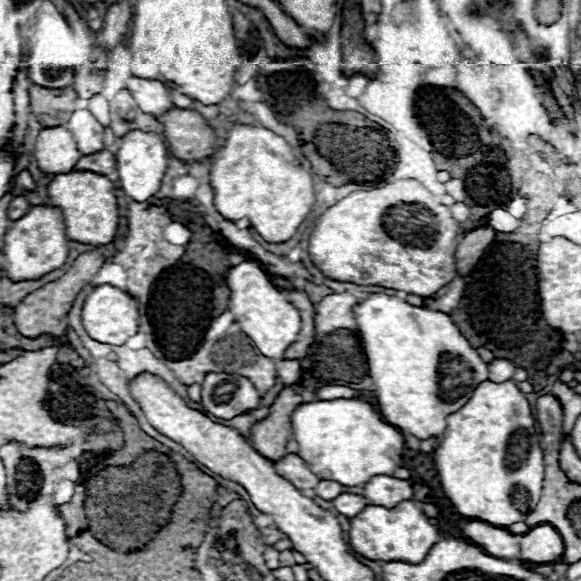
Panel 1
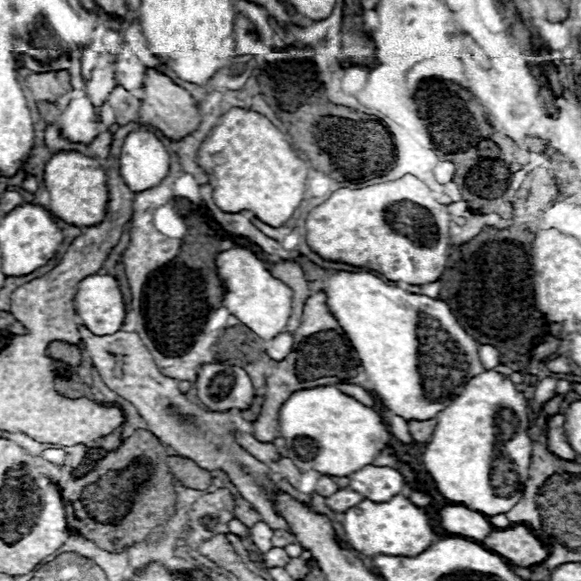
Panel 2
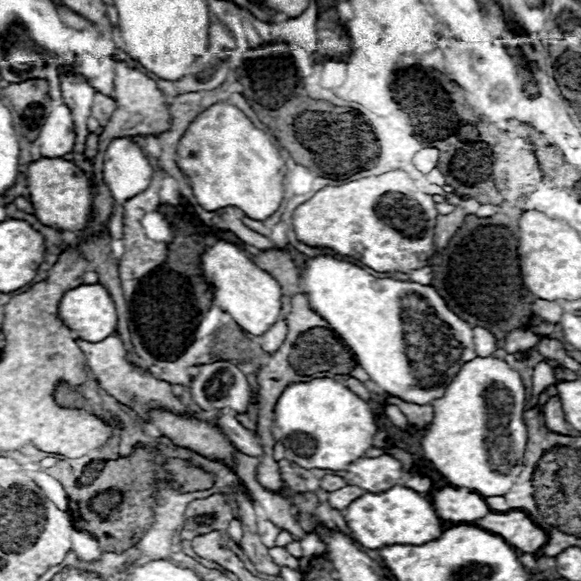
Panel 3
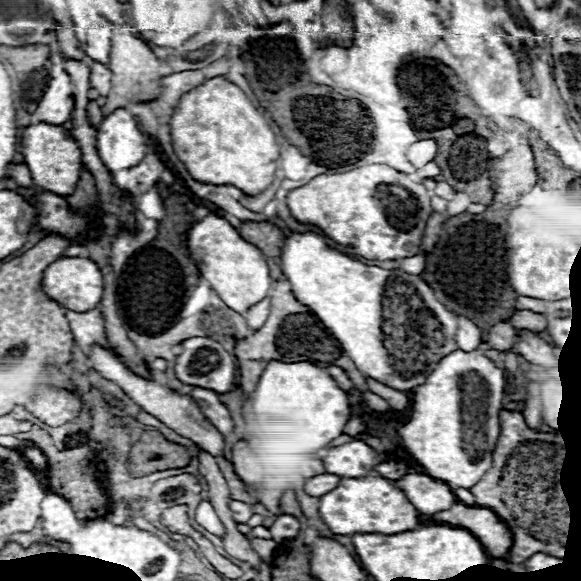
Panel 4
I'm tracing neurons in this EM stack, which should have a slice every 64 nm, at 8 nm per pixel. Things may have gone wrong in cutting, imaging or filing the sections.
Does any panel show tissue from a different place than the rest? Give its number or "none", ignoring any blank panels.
none

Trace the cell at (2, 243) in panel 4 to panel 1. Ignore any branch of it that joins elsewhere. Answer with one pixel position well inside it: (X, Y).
(37, 245)

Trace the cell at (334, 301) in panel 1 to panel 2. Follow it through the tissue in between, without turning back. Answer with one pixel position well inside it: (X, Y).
(318, 316)

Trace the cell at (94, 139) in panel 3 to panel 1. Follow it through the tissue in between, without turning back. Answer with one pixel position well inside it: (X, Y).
(103, 163)

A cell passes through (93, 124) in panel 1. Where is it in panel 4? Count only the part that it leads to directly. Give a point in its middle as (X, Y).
(56, 108)

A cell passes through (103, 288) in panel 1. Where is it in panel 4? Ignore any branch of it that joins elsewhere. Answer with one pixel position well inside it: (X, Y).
(77, 284)

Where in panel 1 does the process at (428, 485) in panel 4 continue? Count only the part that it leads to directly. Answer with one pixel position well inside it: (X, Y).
(500, 543)

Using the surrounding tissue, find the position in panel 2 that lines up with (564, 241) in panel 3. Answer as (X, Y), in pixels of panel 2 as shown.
(575, 261)

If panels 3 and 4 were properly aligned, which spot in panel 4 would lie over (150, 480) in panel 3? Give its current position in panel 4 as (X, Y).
(127, 453)

